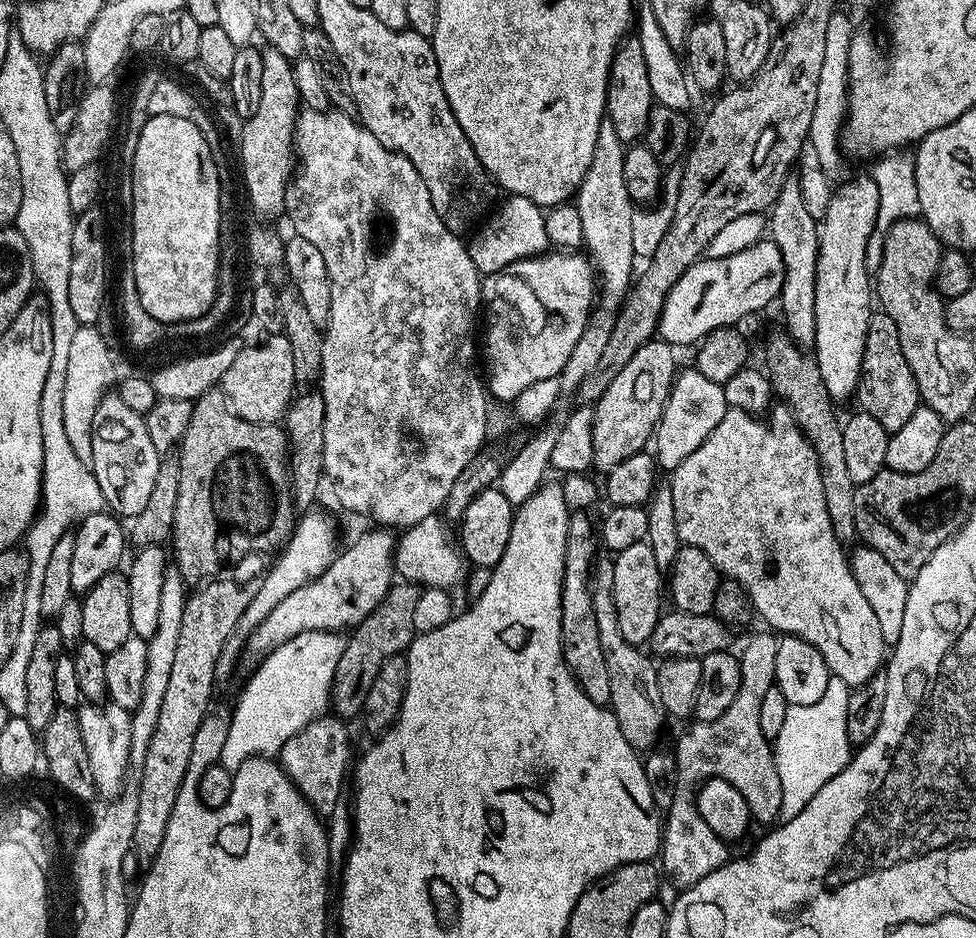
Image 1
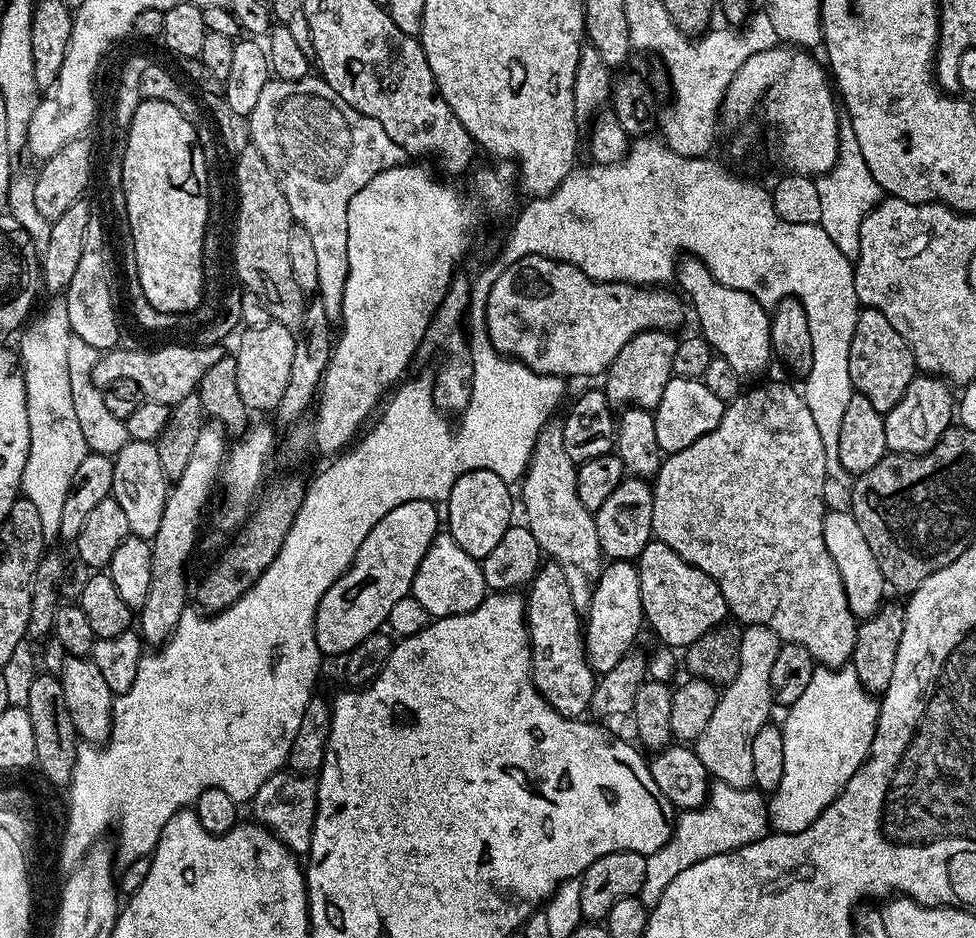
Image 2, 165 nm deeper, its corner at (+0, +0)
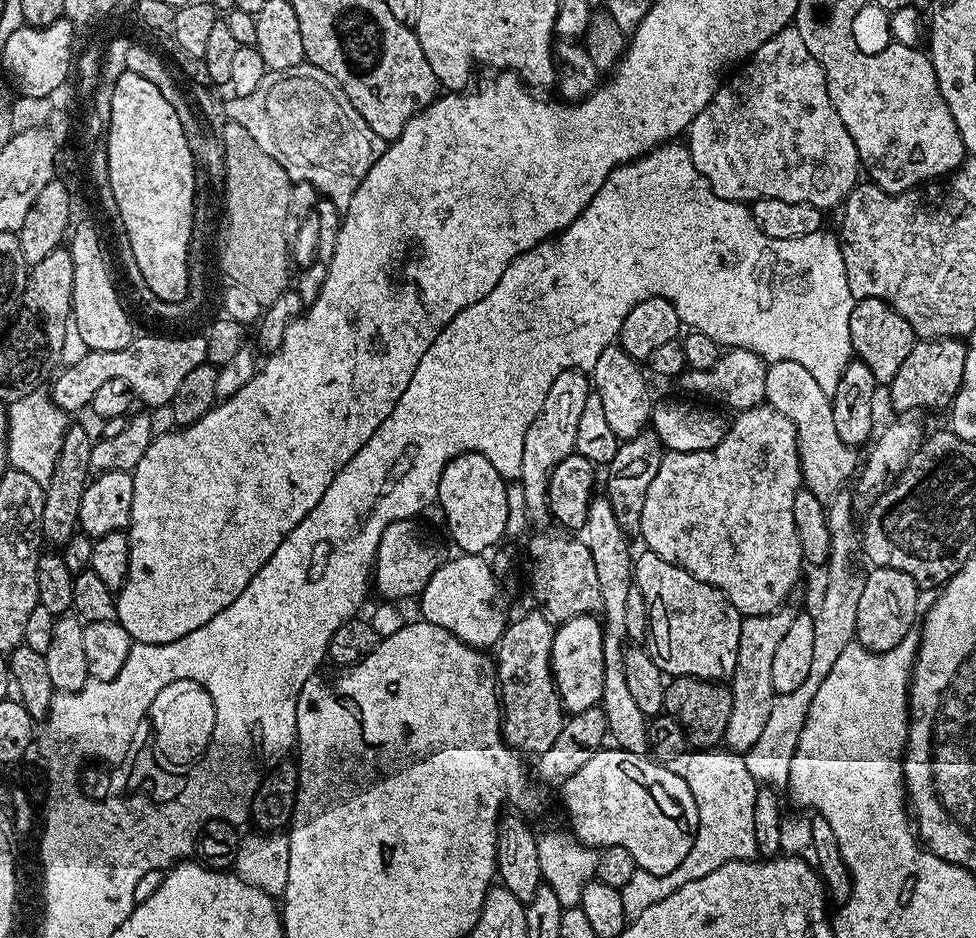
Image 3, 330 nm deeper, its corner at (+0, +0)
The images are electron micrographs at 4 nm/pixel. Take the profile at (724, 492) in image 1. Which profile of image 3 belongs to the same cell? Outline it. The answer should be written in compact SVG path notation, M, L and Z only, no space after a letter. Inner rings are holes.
M762 403L756 408L748 408L739 413L731 421L726 438L718 442L710 450L701 452L670 452L665 451L662 466L658 466L658 474L654 474L654 482L650 482L650 490L646 490L646 503L642 505L642 526L638 533L639 539L644 539L643 547L647 551L658 554L658 558L666 558L674 566L686 570L694 578L718 588L724 597L735 606L741 617L764 616L768 612L785 607L788 595L796 588L800 580L800 567L805 567L802 546L799 542L798 526L794 520L795 495L802 488L800 479L800 459L798 458L798 438L794 426L784 414L769 408L767 403Z

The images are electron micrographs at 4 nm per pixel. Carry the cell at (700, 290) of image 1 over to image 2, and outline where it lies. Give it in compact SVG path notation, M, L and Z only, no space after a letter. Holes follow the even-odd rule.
M527 256L504 269L494 282L484 311L492 352L511 356L547 376L607 373L618 350L648 328L676 330L684 320L680 300L664 286L601 284L582 270L545 256ZM521 360L521 361L520 361Z

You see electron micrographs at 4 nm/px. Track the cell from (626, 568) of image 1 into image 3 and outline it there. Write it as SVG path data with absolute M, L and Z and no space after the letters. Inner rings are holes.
M595 615L575 616L556 628L552 643L552 676L556 680L556 689L564 704L565 713L573 714L599 705L604 669L603 645L604 629Z

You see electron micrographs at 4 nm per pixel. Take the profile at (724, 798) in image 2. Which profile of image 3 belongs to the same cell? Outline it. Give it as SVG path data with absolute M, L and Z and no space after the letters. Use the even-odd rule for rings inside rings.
M719 746L700 750L687 750L670 761L673 772L678 772L680 777L690 786L690 794L694 794L694 806L698 806L698 830L694 838L694 846L690 846L690 854L670 874L650 874L646 870L636 867L634 874L630 874L630 882L619 888L622 894L622 910L626 910L626 918L631 922L637 920L654 902L662 902L662 898L670 898L678 886L686 886L686 882L694 882L694 878L706 878L718 866L726 866L726 862L735 860L751 860L757 855L754 840L754 804L758 789L756 780L746 770L743 755Z

